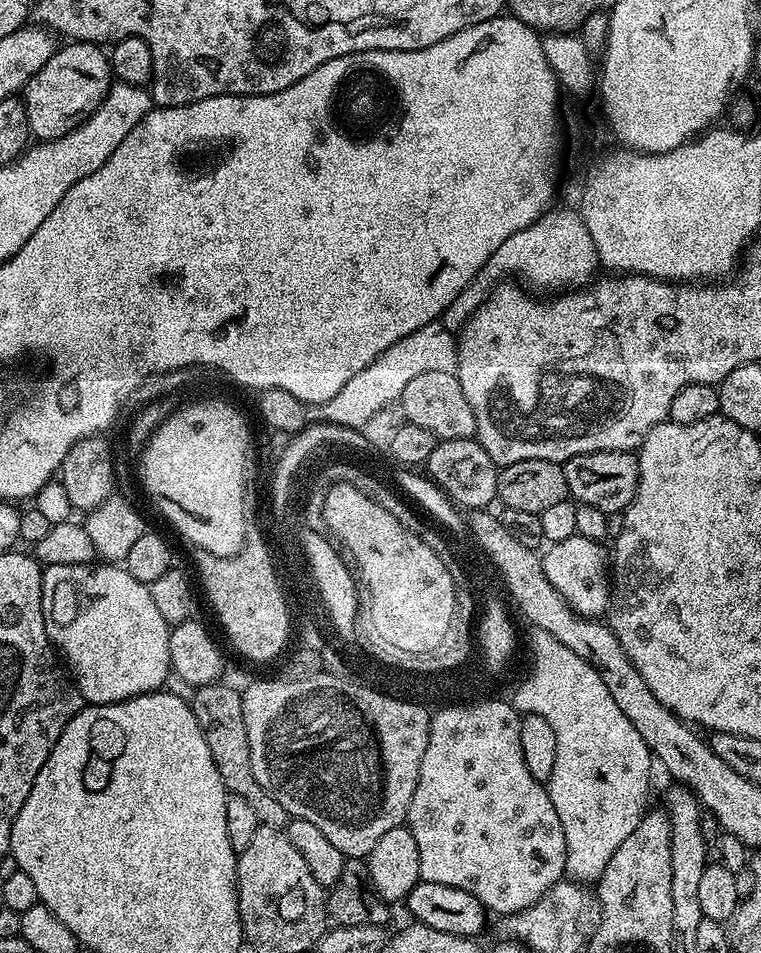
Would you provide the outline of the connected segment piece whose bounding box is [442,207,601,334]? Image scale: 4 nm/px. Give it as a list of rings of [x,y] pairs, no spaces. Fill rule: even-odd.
[[[558,208],[545,212],[539,220],[526,226],[526,230],[510,234],[510,238],[506,238],[506,242],[502,242],[502,246],[498,246],[498,250],[490,254],[486,266],[478,270],[466,290],[462,290],[462,294],[458,294],[454,302],[450,302],[443,314],[442,322],[453,334],[459,333],[468,319],[488,299],[493,287],[509,278],[515,278],[525,289],[535,290],[540,294],[560,294],[565,290],[585,287],[597,275],[596,268],[599,269],[601,263],[594,238],[590,238],[590,230],[586,230],[586,222],[580,217],[579,211]]]

